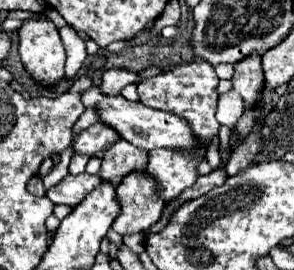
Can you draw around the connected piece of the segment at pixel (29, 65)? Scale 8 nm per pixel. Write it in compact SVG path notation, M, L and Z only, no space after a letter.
M41 16L19 28L19 54L29 76L43 86L55 86L65 76L65 50L55 24Z

